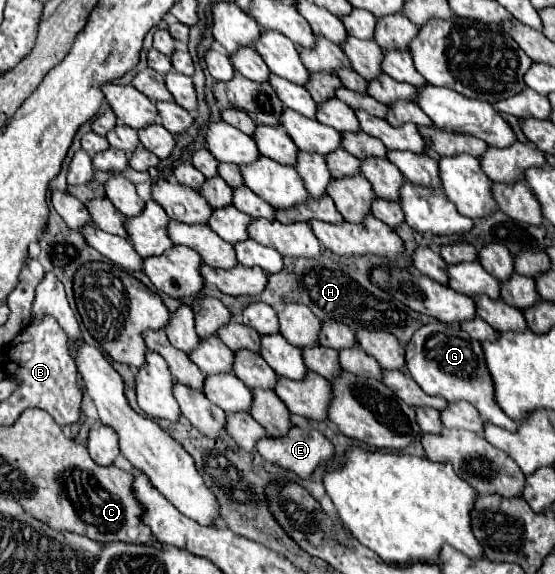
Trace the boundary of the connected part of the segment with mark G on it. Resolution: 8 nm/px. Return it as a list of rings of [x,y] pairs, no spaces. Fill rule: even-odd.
[[[433,322],[421,326],[405,348],[405,366],[411,378],[433,396],[443,396],[447,402],[467,400],[471,402],[485,422],[501,426],[505,430],[515,430],[517,422],[513,422],[495,402],[493,398],[493,382],[489,370],[485,366],[483,350],[477,340],[473,340],[467,332],[459,328],[459,324],[443,324]]]

